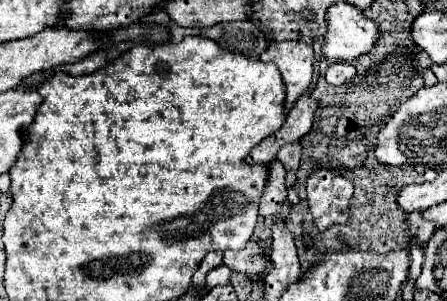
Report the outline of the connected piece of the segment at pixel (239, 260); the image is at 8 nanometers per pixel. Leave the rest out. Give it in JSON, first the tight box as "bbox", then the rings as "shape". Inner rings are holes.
{"bbox":[226,241,270,275],"shape":[[[250,241],[244,249],[226,253],[226,265],[230,265],[234,271],[242,271],[248,275],[266,273],[270,267],[270,259],[264,257],[264,241]]]}

